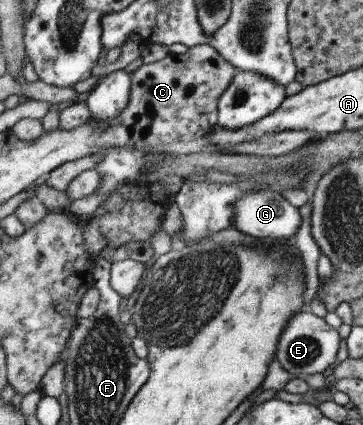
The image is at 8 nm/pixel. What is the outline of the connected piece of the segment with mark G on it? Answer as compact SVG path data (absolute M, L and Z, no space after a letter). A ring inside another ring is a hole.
M253 191L243 193L232 204L232 227L251 239L293 238L299 228L301 218L297 209L281 197L279 193Z

